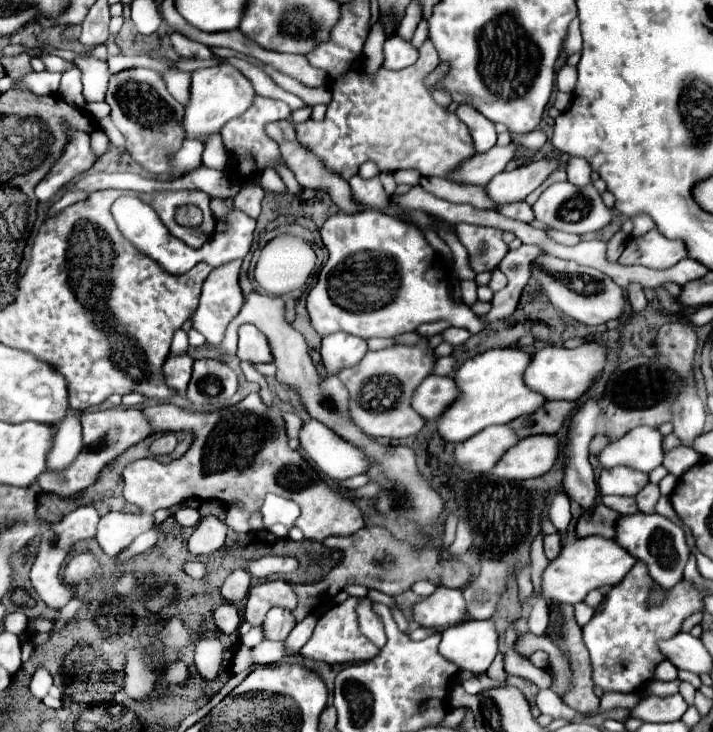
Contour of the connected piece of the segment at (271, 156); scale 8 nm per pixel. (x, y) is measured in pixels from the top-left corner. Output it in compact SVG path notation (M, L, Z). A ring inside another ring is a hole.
M256 95L253 103L253 106L251 105L244 115L240 115L240 117L232 119L230 123L226 123L220 131L220 135L224 139L224 145L226 145L226 151L230 153L230 157L238 165L238 175L246 177L246 179L254 177L252 173L260 173L266 167L270 167L272 161L282 159L280 151L278 151L278 145L272 139L268 139L268 135L264 131L264 125L270 123L270 121L290 121L292 119L290 117L292 109L282 101Z

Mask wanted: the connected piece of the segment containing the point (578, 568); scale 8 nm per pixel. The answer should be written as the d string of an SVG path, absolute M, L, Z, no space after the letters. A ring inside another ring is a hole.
M600 535L574 539L562 547L562 553L556 561L550 561L546 571L542 573L542 597L546 603L580 603L588 595L588 591L598 587L612 587L620 583L626 573L636 565L636 557L622 547L614 539L604 539Z

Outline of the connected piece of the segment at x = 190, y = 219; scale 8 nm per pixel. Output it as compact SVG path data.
M184 205L176 211L176 221L186 227L198 227L202 223L202 211L194 205Z

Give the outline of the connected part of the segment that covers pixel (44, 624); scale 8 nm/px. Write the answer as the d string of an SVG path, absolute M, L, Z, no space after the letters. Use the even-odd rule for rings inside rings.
M34 617L28 621L28 629L30 629L30 633L44 633L44 631L52 629L52 621L46 617Z

